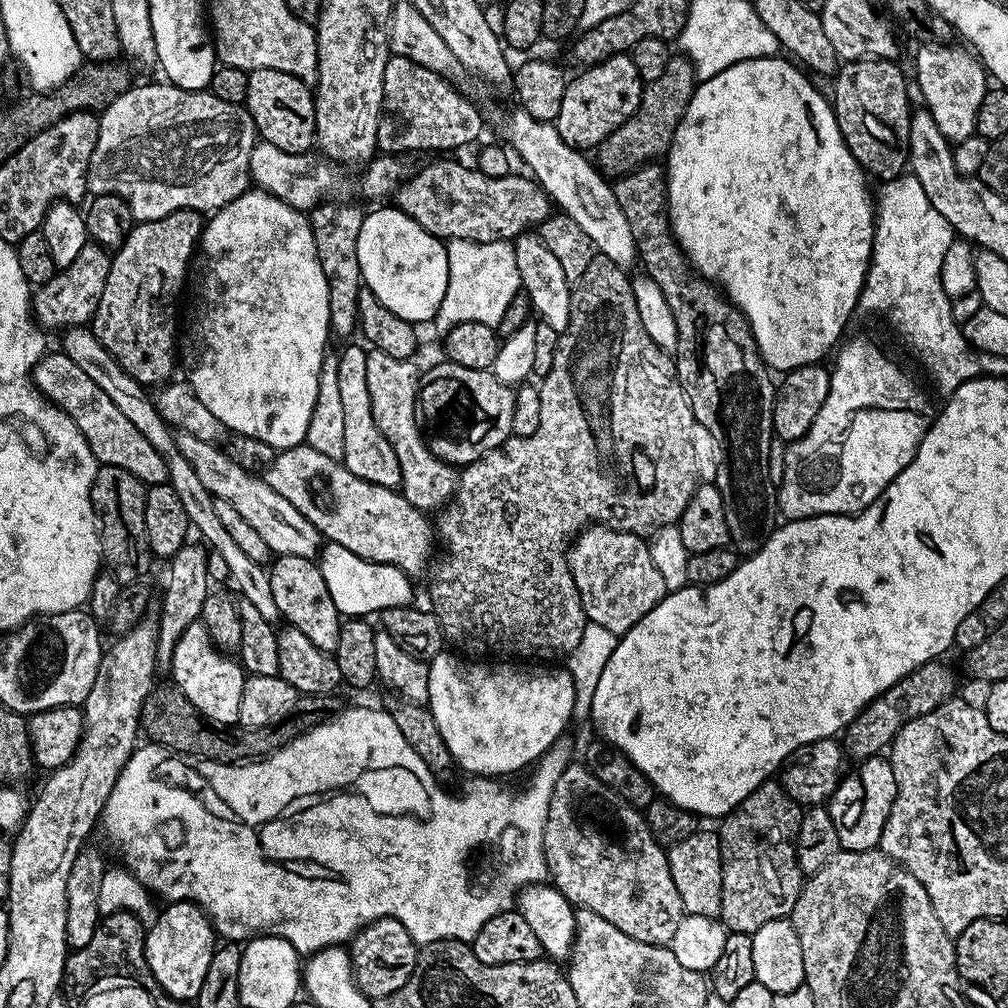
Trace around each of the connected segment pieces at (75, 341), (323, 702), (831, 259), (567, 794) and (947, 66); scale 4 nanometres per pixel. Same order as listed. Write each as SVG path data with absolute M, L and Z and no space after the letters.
M77 326L68 328L61 333L61 336L61 351L64 351L72 361L77 362L78 366L82 366L87 372L91 372L91 378L94 382L102 387L103 392L114 402L118 410L122 411L122 414L125 415L130 422L134 423L134 426L141 431L142 436L154 446L154 450L160 448L160 454L163 454L163 452L166 452L166 454L168 454L168 452L179 452L173 431L158 414L155 401L146 394L147 389L137 382L136 379L130 378L130 376L122 370L120 364L117 363L109 351L98 342L89 327Z
M175 686L153 687L140 712L140 727L143 735L153 744L161 744L173 754L196 760L213 760L219 764L251 762L269 756L280 748L285 748L294 738L308 732L314 726L324 723L341 711L342 703L336 694L319 696L297 695L294 706L286 718L270 726L242 728L239 726L217 726L201 716L200 712L181 694Z
M775 55L740 61L709 80L697 83L686 106L686 114L682 122L678 122L678 130L674 130L672 144L666 153L666 179L668 220L672 224L672 233L675 234L688 261L701 276L719 286L724 295L747 318L752 336L760 348L760 356L769 369L776 371L777 368L780 374L787 374L792 369L823 361L823 356L837 347L836 339L843 334L852 311L857 311L860 291L864 288L864 279L868 273L868 263L872 261L876 210L873 193L868 193L869 177L854 158L854 154L850 154L838 130L836 114L832 110L829 97L825 93L823 96L791 59L780 59L779 55Z
M569 763L568 769L558 778L558 782L552 791L550 806L546 814L546 826L544 827L544 861L548 864L548 876L551 883L562 895L567 896L569 904L580 908L588 908L594 914L606 918L606 922L610 922L610 926L618 926L618 930L622 930L622 934L626 934L638 942L671 945L674 930L678 930L678 922L686 913L682 906L682 898L678 898L678 886L674 886L674 878L670 878L667 851L652 837L652 832L648 829L648 821L642 815L641 809L632 808L625 800L620 799L617 792L606 787L596 777L595 771L583 763Z
M955 43L920 44L916 52L916 84L920 87L923 107L934 118L938 130L953 145L976 135L978 106L990 87L986 69L967 47L955 48Z

